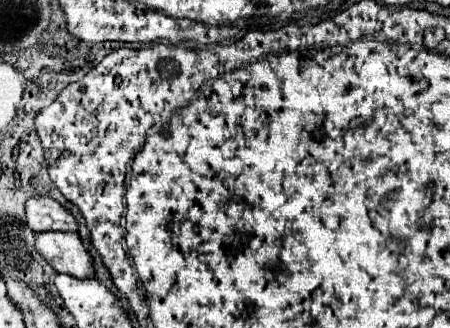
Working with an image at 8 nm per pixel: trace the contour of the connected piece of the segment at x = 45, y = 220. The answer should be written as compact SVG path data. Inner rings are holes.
M33 196L31 200L27 200L25 212L27 212L27 224L33 232L47 232L47 230L77 232L79 230L73 214L49 196Z

